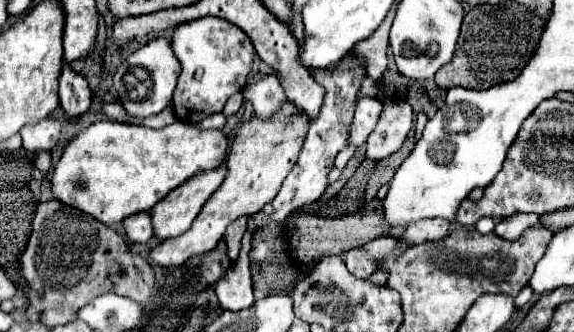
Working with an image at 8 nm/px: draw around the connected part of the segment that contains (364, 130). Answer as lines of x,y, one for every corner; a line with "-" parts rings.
360,97
350,129
350,143
352,145
364,145
368,135
374,131
378,123
378,115
382,111
382,101
376,97

